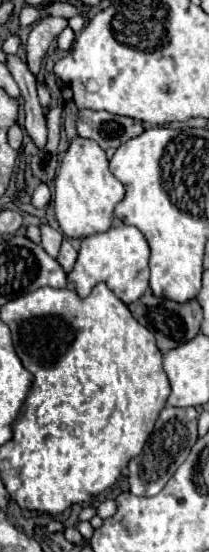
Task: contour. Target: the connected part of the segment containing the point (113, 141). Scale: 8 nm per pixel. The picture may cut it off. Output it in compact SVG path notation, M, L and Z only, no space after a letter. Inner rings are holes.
M79 110L79 136L95 140L103 150L119 148L127 140L139 136L143 130L145 128L139 120L127 116L115 116L105 110Z

